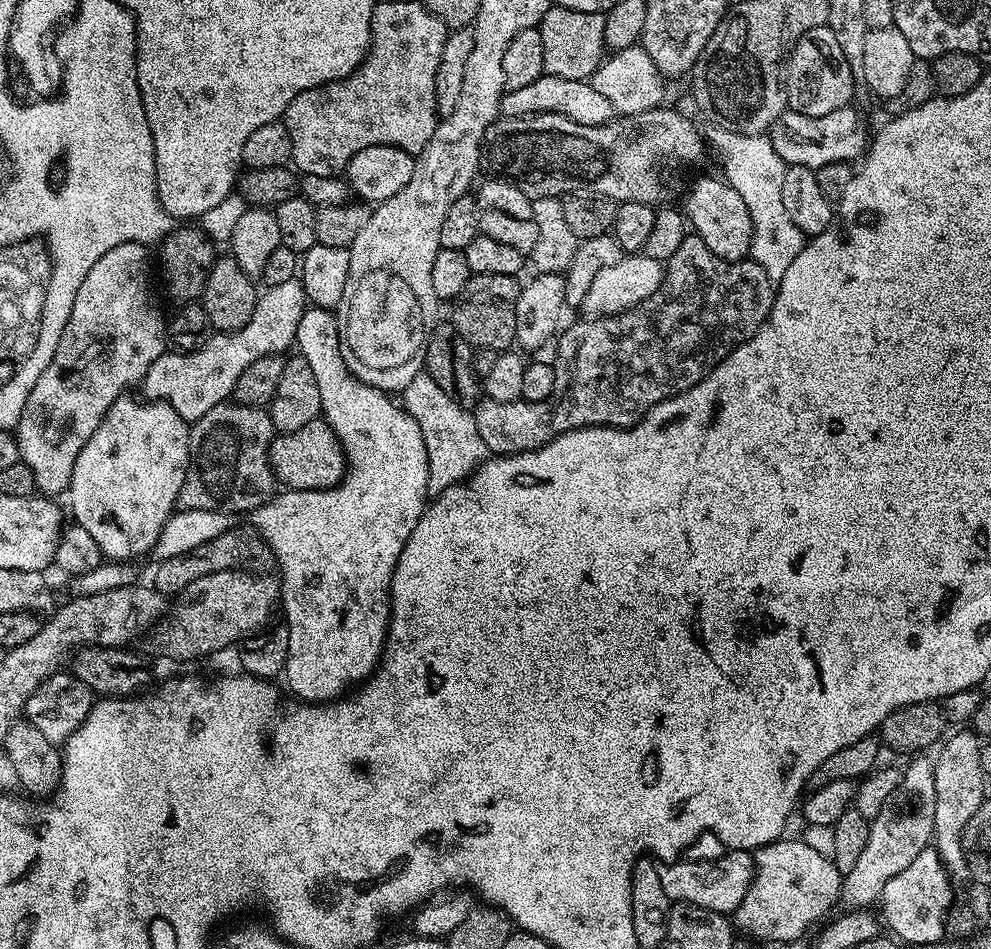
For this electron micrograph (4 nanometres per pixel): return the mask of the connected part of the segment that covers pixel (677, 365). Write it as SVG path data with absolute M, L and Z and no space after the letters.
M689 234L682 242L682 246L678 246L678 250L674 250L672 257L664 264L664 280L660 284L660 288L654 290L654 294L650 294L650 298L638 302L638 306L620 312L617 316L598 316L585 319L583 321L585 324L580 328L580 344L560 344L557 348L554 348L554 352L557 352L557 356L554 356L556 377L554 378L554 394L550 394L548 400L530 402L529 400L518 399L514 402L498 402L487 398L481 399L474 409L478 434L482 434L482 442L486 442L489 453L497 456L513 456L519 452L529 452L535 448L541 448L546 442L550 442L575 428L593 428L594 426L631 428L658 402L669 400L671 396L677 396L679 392L690 390L695 384L702 382L743 340L749 340L770 314L773 295L774 282L770 278L766 278L766 270L762 270L762 266L758 266L755 260L751 258L723 260L718 258L718 254L710 251L710 246L706 246L706 242L702 242L700 236Z

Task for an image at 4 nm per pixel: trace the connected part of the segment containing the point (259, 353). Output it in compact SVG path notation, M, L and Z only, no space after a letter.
M299 279L282 282L282 286L265 287L259 293L254 306L254 314L250 318L250 322L246 322L246 326L242 326L236 332L216 332L195 352L168 350L163 356L158 357L144 374L142 387L148 391L145 393L149 397L174 406L174 410L178 410L178 414L186 421L194 422L198 418L202 418L202 414L206 414L206 410L225 403L235 393L238 378L242 378L242 370L246 370L246 366L250 366L250 362L258 362L258 358L287 353L287 348L291 349L295 345L298 322L302 322L305 307L304 285L300 283Z

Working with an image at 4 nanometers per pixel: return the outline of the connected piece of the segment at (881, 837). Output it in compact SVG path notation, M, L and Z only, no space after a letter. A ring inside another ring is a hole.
M916 754L911 757L908 765L903 765L902 775L898 782L898 790L890 794L890 799L886 801L886 806L878 810L878 814L870 821L870 838L866 838L866 847L862 849L862 855L854 865L854 870L843 873L840 886L842 904L848 910L864 910L875 905L880 899L882 890L886 890L886 882L890 878L895 878L899 872L906 870L922 850L926 850L933 843L933 832L935 830L935 766L931 759L927 760L927 755Z

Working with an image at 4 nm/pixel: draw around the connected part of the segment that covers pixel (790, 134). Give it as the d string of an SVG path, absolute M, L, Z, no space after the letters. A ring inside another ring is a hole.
M852 106L839 108L821 116L807 116L785 110L773 122L766 135L778 158L782 158L788 166L797 164L815 170L830 162L856 162L867 153L870 131L868 132L863 118L854 109Z

